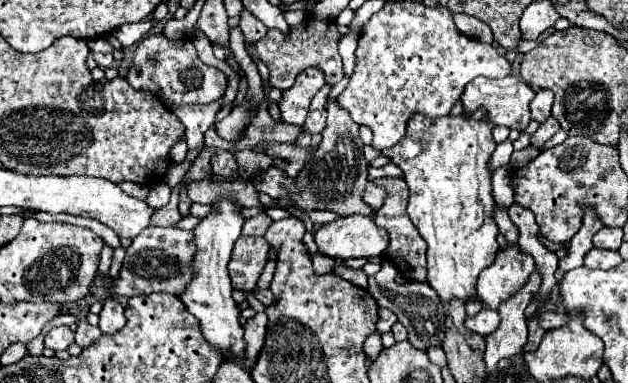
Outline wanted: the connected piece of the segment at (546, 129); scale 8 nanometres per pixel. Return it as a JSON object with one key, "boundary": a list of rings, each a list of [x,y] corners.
{"boundary":[[[549,118],[549,120],[543,122],[543,124],[539,126],[539,130],[531,136],[531,146],[537,148],[537,150],[541,150],[543,144],[545,144],[545,142],[555,134],[555,132],[559,132],[559,130],[561,130],[559,122],[557,122],[555,118]]]}

